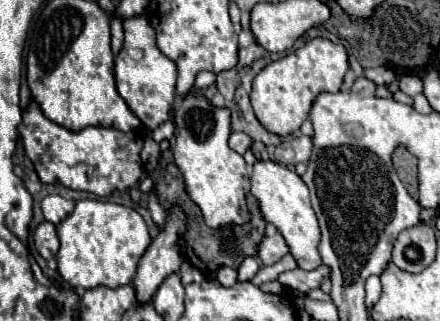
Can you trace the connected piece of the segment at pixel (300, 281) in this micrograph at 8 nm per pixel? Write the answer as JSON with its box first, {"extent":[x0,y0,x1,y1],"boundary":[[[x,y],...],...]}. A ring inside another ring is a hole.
{"extent":[279,264,331,294],"boundary":[[[321,264],[317,266],[315,270],[307,272],[307,270],[301,270],[301,268],[295,268],[295,270],[289,270],[289,272],[283,272],[279,276],[279,282],[287,288],[293,288],[293,290],[299,290],[303,294],[307,294],[309,290],[313,288],[319,288],[323,278],[329,278],[331,276],[331,268]]]}

